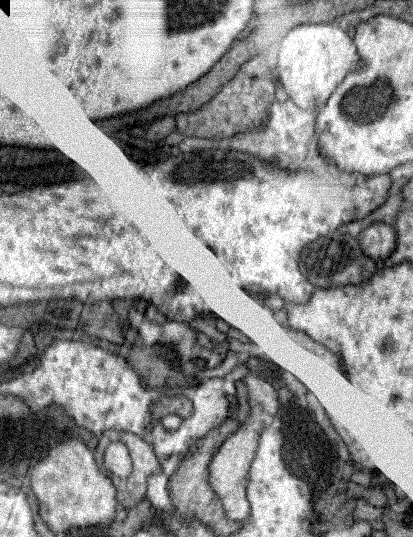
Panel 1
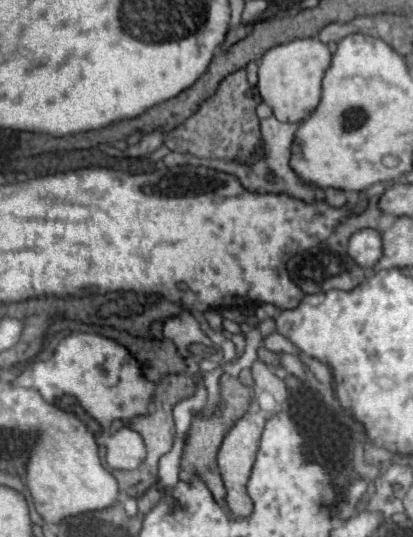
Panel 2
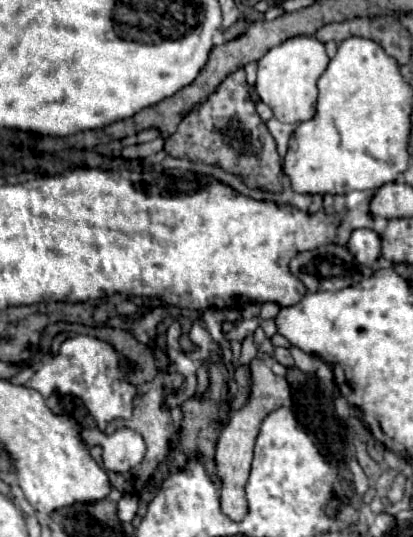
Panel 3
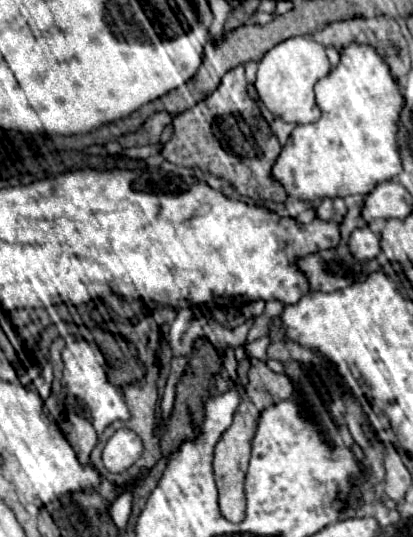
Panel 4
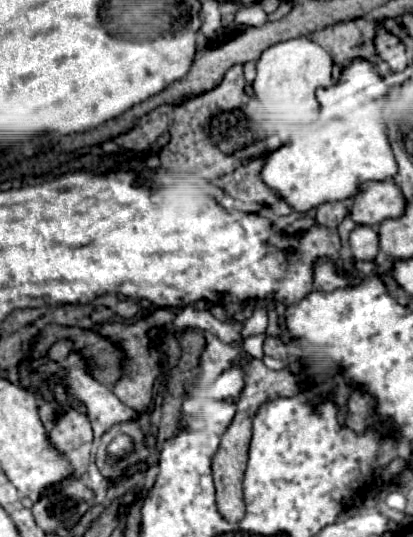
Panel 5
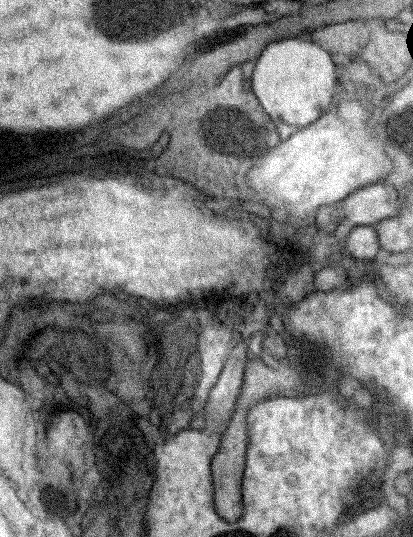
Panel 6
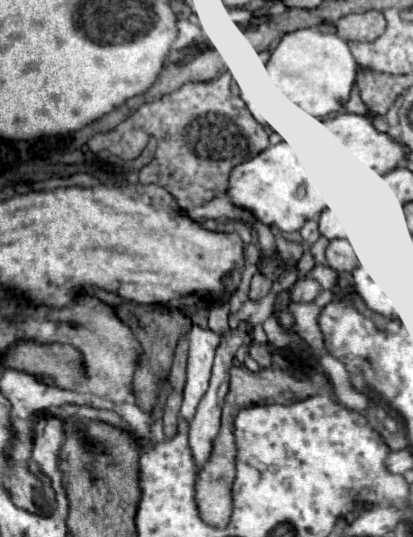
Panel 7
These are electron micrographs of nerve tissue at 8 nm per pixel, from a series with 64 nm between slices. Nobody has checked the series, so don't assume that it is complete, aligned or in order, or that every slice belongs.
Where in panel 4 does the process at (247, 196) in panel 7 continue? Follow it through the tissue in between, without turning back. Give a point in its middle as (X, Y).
(353, 147)

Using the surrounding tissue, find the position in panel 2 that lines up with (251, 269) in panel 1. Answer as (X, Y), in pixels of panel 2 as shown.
(240, 279)

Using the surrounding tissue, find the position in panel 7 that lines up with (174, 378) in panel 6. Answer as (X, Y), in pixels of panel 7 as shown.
(166, 383)

